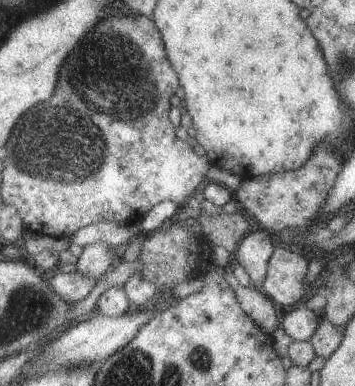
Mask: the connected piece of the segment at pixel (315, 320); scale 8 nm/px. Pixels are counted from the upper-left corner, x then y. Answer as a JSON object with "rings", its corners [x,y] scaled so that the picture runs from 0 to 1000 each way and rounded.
{"rings":[[[862,795],[808,801],[794,850],[825,883],[876,883],[910,826],[899,816],[899,806]]]}

